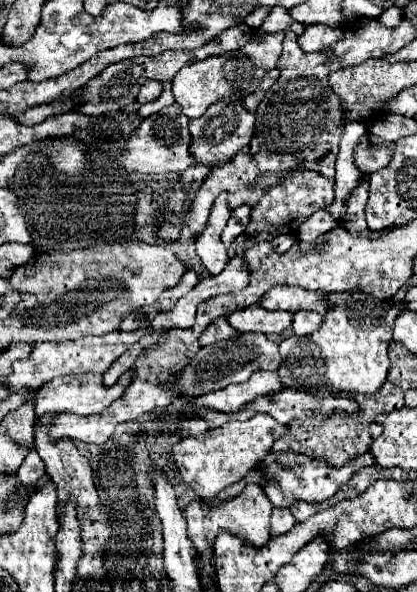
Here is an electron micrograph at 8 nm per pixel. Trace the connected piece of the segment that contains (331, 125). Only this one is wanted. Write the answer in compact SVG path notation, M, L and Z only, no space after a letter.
M291 31L285 33L285 41L283 41L283 53L277 61L277 69L281 71L279 79L273 83L273 87L265 93L263 101L259 103L255 115L255 129L257 129L257 137L251 139L249 147L245 147L241 153L237 153L229 163L225 163L221 169L213 169L211 177L207 177L203 181L203 185L197 189L193 203L187 209L189 215L189 229L191 235L197 237L199 233L205 231L207 221L209 221L209 213L213 207L213 201L221 195L227 193L227 201L229 201L229 209L235 209L243 203L247 205L257 205L261 195L279 183L279 179L283 179L281 173L287 171L295 171L295 169L311 169L321 173L323 177L333 177L335 175L335 157L339 153L339 139L343 133L343 113L341 113L341 105L337 101L337 95L329 89L329 75L341 67L337 61L329 61L327 59L327 51L321 53L303 53L297 45L297 35L293 35Z

